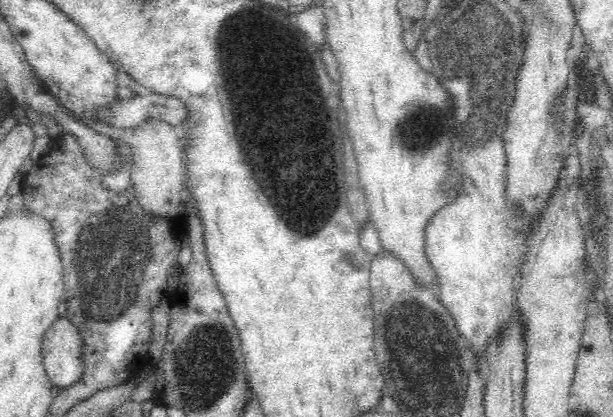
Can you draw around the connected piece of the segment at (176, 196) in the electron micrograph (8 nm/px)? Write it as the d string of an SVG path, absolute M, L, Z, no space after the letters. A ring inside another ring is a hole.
M68 110L72 118L92 127L96 133L104 134L113 139L122 140L130 146L134 155L132 173L130 174L132 191L136 204L140 205L148 217L166 219L168 222L173 217L182 217L185 210L185 184L186 174L184 166L184 152L182 148L180 127L174 127L166 120L147 119L143 124L135 128L114 128L107 123L80 118Z

